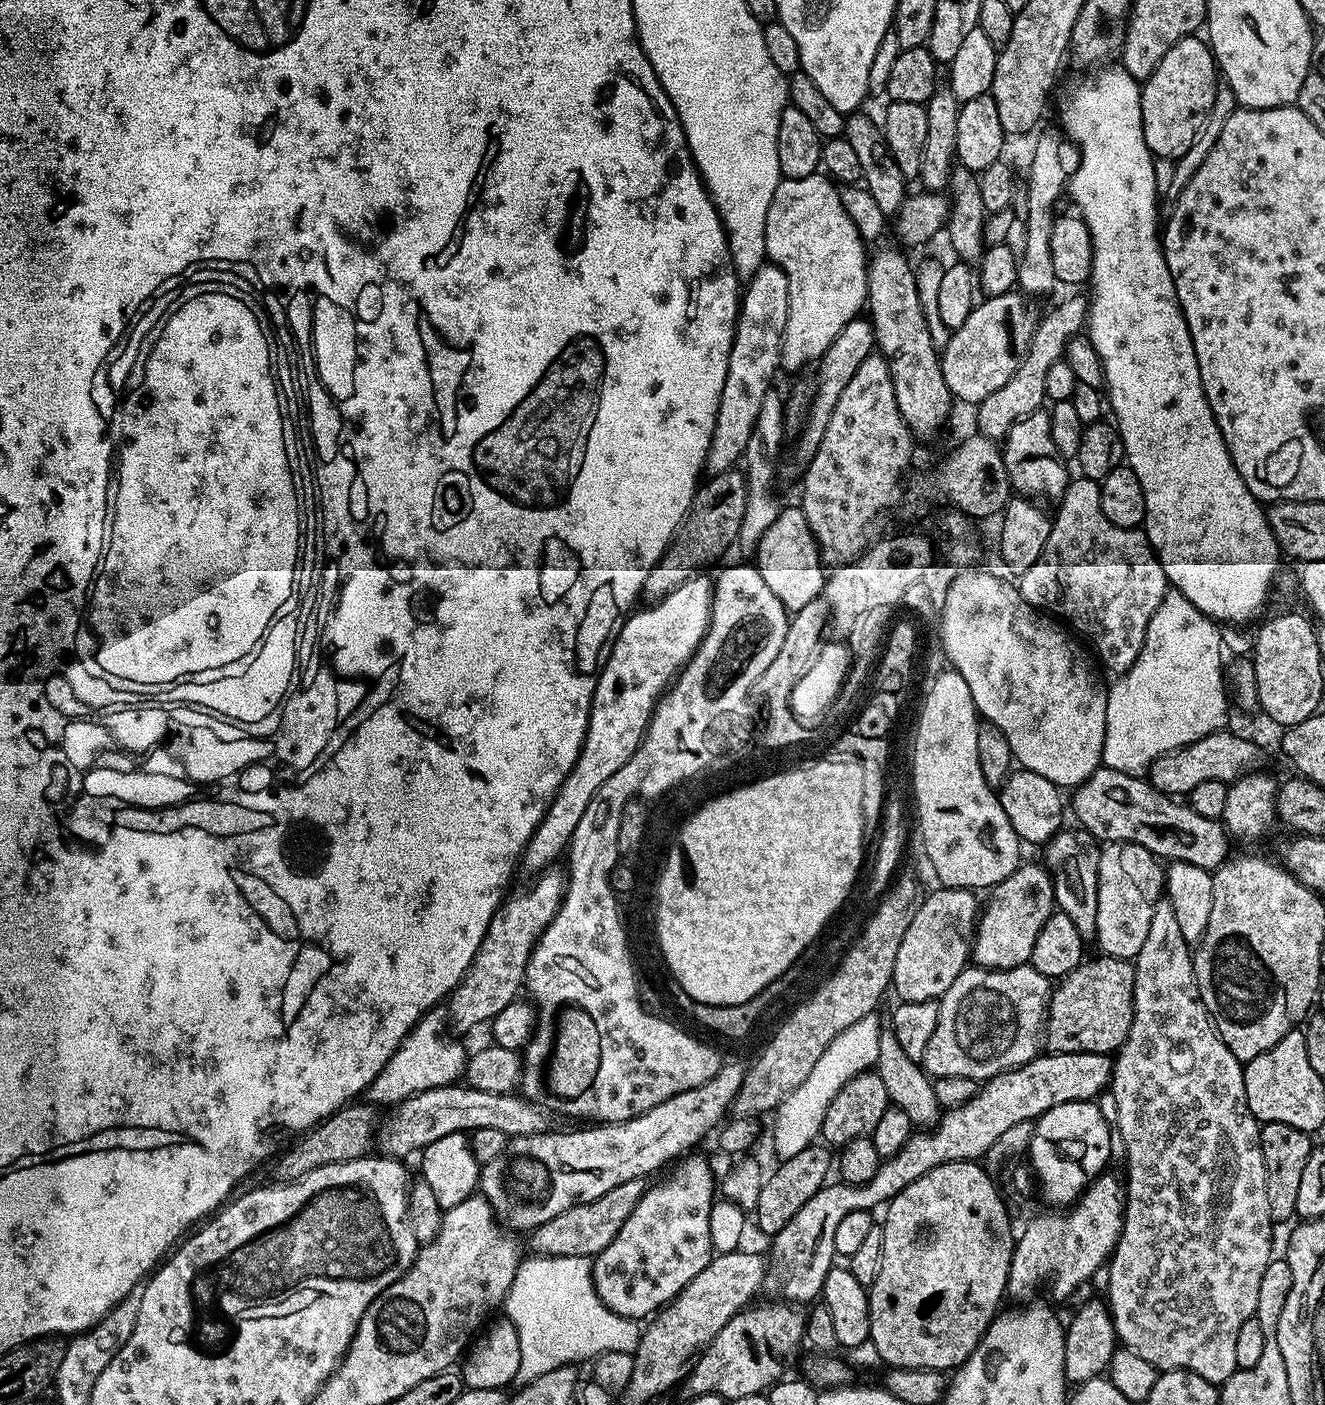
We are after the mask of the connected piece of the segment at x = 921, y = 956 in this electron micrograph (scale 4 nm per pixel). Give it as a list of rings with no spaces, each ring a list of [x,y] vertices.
[[[967,886],[959,888],[937,887],[937,892],[932,892],[921,899],[918,914],[910,921],[906,935],[902,937],[902,946],[898,946],[898,958],[894,958],[894,974],[891,987],[896,988],[903,1002],[926,1002],[927,1000],[939,1001],[946,990],[962,974],[970,964],[972,951],[972,937],[976,935],[976,922],[982,911],[981,901],[976,901],[976,896]]]

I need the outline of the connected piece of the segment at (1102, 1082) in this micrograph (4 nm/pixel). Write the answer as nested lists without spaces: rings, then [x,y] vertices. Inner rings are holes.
[[[1054,1052],[1051,1054],[1038,1054],[1030,1062],[1026,1062],[1020,1068],[1011,1068],[1009,1072],[1003,1072],[997,1076],[991,1076],[989,1080],[983,1081],[977,1087],[974,1098],[957,1108],[949,1108],[941,1115],[935,1126],[927,1130],[913,1131],[912,1136],[898,1150],[898,1154],[887,1157],[881,1163],[878,1174],[868,1184],[845,1184],[843,1182],[829,1182],[782,1226],[782,1230],[771,1237],[770,1244],[772,1249],[766,1252],[767,1268],[765,1270],[763,1291],[769,1292],[769,1297],[779,1298],[784,1302],[791,1302],[796,1306],[804,1306],[807,1300],[815,1301],[823,1293],[826,1274],[834,1266],[837,1259],[834,1250],[834,1233],[838,1227],[838,1222],[846,1218],[848,1212],[854,1210],[872,1210],[875,1204],[880,1206],[887,1205],[910,1182],[922,1178],[934,1166],[942,1166],[946,1162],[962,1162],[963,1160],[979,1161],[988,1151],[994,1142],[998,1142],[998,1137],[1004,1131],[1010,1130],[1010,1126],[1015,1126],[1017,1122],[1027,1120],[1035,1122],[1046,1110],[1054,1106],[1062,1106],[1062,1102],[1078,1102],[1079,1100],[1097,1099],[1096,1095],[1100,1091],[1109,1087],[1112,1079],[1113,1061],[1102,1052]]]

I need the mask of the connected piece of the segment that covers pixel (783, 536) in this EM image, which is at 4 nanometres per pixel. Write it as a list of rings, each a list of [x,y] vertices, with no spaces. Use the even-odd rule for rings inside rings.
[[[785,505],[773,525],[759,540],[754,564],[758,568],[772,596],[782,602],[790,614],[802,610],[825,591],[826,570],[820,551],[813,538],[805,514],[799,505]]]

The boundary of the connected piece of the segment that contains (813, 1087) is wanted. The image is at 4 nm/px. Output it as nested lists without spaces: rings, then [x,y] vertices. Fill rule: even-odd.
[[[873,1014],[866,1018],[858,1018],[854,1026],[842,1030],[842,1034],[838,1034],[838,1038],[834,1038],[830,1046],[826,1046],[822,1058],[818,1058],[818,1063],[802,1081],[802,1086],[798,1086],[798,1090],[794,1090],[790,1098],[786,1098],[775,1108],[776,1121],[772,1124],[772,1148],[780,1160],[794,1158],[794,1154],[806,1150],[806,1146],[813,1144],[819,1137],[822,1118],[826,1118],[826,1110],[830,1102],[834,1102],[834,1094],[838,1094],[838,1090],[842,1090],[842,1086],[846,1086],[850,1078],[875,1069],[878,1038],[882,1027],[882,1021],[878,1017],[879,1015]]]

